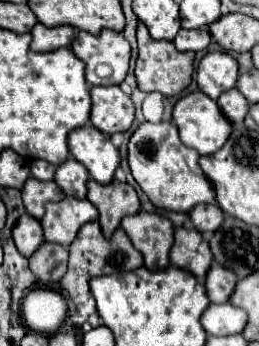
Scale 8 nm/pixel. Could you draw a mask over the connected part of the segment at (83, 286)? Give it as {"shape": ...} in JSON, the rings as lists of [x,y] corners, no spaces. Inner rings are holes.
{"shape":[[[91,221],[87,225],[83,225],[79,229],[79,235],[75,237],[75,241],[69,245],[69,271],[59,281],[61,289],[65,291],[65,295],[75,303],[75,313],[71,315],[73,325],[81,327],[85,321],[89,321],[89,324],[95,328],[101,324],[101,319],[97,309],[95,309],[95,299],[89,293],[89,279],[91,277],[97,277],[97,275],[103,275],[103,273],[133,271],[133,269],[139,269],[141,265],[143,265],[143,257],[133,247],[133,243],[129,241],[129,237],[127,237],[127,233],[123,229],[117,229],[111,239],[106,239],[103,237],[103,233],[101,233],[99,221]],[[105,267],[109,271],[103,271]]]}

